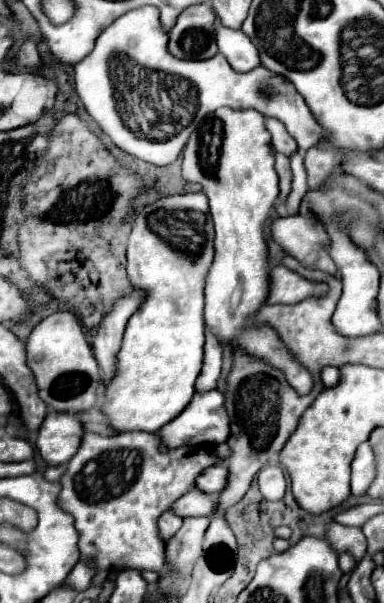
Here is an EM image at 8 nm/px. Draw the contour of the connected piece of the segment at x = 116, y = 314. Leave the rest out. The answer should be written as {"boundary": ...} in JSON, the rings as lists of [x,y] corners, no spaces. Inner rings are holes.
{"boundary":[[[131,287],[129,293],[121,295],[121,299],[113,303],[109,315],[101,319],[97,335],[93,337],[93,351],[95,351],[95,359],[103,371],[105,381],[109,381],[115,373],[115,355],[121,347],[127,319],[133,315],[133,311],[137,311],[137,307],[143,301],[145,301],[145,291],[137,291],[135,287]]]}

